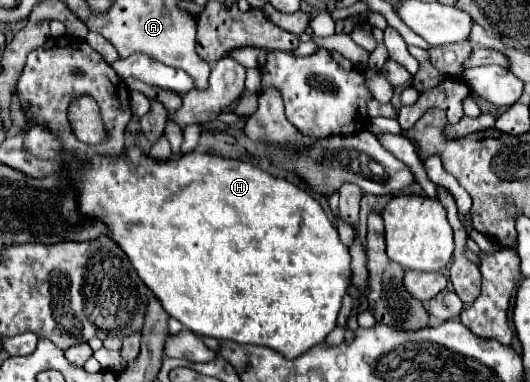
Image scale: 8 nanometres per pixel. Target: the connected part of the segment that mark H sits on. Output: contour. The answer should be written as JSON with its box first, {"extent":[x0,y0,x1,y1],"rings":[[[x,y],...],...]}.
{"extent":[65,148,351,358],"rings":[[[131,148],[121,158],[93,158],[93,162],[85,166],[79,160],[71,160],[69,166],[65,166],[65,170],[71,176],[73,186],[79,190],[77,202],[79,202],[81,214],[97,216],[101,222],[109,226],[109,236],[129,256],[139,278],[161,300],[165,312],[171,318],[177,318],[187,330],[195,332],[197,336],[211,336],[219,340],[233,340],[239,344],[267,346],[283,354],[285,358],[297,358],[309,348],[321,344],[325,336],[335,328],[341,300],[349,292],[349,284],[351,284],[351,254],[349,254],[349,248],[339,240],[337,228],[327,218],[321,204],[313,196],[309,196],[305,190],[301,190],[299,186],[283,178],[275,178],[247,162],[235,162],[235,160],[209,156],[201,152],[191,152],[187,156],[181,156],[179,160],[157,162],[145,156],[139,148]]]}

